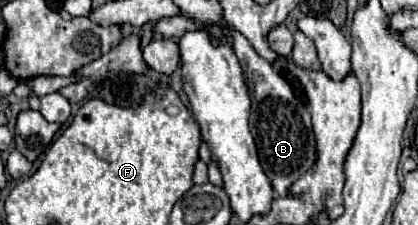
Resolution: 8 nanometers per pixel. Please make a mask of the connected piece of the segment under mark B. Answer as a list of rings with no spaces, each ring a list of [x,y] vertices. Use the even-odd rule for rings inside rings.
[[[231,29],[231,43],[235,49],[235,55],[241,61],[245,83],[249,87],[251,95],[251,117],[249,117],[249,127],[257,143],[259,151],[259,161],[269,177],[275,195],[285,197],[289,195],[289,185],[297,181],[303,173],[313,169],[315,159],[317,159],[317,149],[315,149],[315,137],[313,137],[313,125],[311,125],[311,115],[307,107],[297,101],[293,95],[291,85],[273,69],[271,63],[267,63],[263,57],[255,53],[251,43],[247,41],[245,35],[237,33],[237,29]]]

